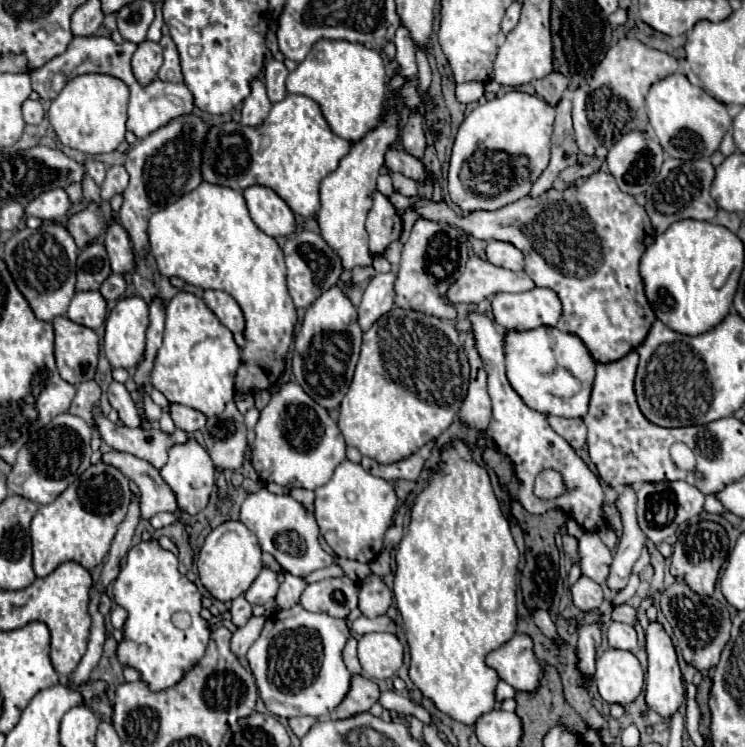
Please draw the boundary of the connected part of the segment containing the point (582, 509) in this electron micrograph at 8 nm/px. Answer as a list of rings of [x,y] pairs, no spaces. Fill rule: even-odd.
[[[478,312],[470,314],[470,322],[476,338],[476,350],[480,352],[488,372],[488,394],[492,398],[492,420],[486,434],[492,438],[496,448],[504,452],[514,464],[516,478],[522,482],[517,493],[518,502],[532,514],[544,514],[550,508],[560,508],[562,512],[568,514],[568,518],[574,518],[586,532],[596,532],[606,524],[604,512],[602,512],[604,490],[596,474],[576,454],[576,450],[550,428],[550,424],[546,422],[546,416],[528,408],[524,400],[510,386],[504,372],[504,332],[496,330],[494,322]],[[544,468],[554,468],[562,472],[562,476],[566,478],[566,486],[570,486],[570,490],[562,498],[556,498],[552,504],[542,502],[540,498],[534,496],[533,492],[536,476]]]

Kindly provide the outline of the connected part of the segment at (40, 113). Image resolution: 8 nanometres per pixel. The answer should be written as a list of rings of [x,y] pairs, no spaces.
[[[26,100],[22,104],[22,116],[24,116],[24,122],[26,124],[40,124],[42,118],[44,118],[44,110],[42,110],[42,104],[38,100]]]

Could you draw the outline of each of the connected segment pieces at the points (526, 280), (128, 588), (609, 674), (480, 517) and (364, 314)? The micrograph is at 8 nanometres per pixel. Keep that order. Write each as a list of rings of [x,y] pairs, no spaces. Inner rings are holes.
[[[470,256],[464,274],[448,290],[448,298],[458,302],[480,302],[498,292],[526,292],[532,290],[534,282],[526,272],[512,272],[496,268],[488,260]]]
[[[148,540],[132,546],[126,554],[126,564],[120,568],[114,580],[114,602],[128,612],[124,624],[124,640],[118,644],[116,654],[124,666],[132,666],[142,674],[152,690],[166,690],[182,678],[184,670],[190,668],[206,652],[210,636],[206,620],[200,618],[200,592],[186,576],[178,572],[178,558],[170,550],[164,550],[158,540]],[[176,612],[190,616],[188,628],[178,628],[172,622]]]
[[[608,648],[596,658],[594,680],[606,702],[628,706],[642,692],[644,670],[632,652]]]
[[[456,440],[444,446],[440,466],[412,504],[408,534],[396,552],[394,596],[410,646],[410,680],[442,714],[466,726],[474,726],[496,702],[496,684],[500,678],[494,668],[486,666],[486,656],[516,634],[516,566],[518,548],[494,496],[486,468],[472,460],[464,442]]]
[[[394,272],[376,274],[364,290],[362,302],[358,306],[358,324],[362,332],[370,330],[370,326],[394,306]]]

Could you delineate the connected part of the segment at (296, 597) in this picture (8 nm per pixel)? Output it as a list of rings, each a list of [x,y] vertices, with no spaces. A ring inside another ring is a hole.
[[[286,574],[286,580],[280,584],[280,590],[276,594],[278,608],[284,610],[284,608],[292,608],[294,604],[298,604],[304,588],[306,588],[306,582],[302,578]]]

